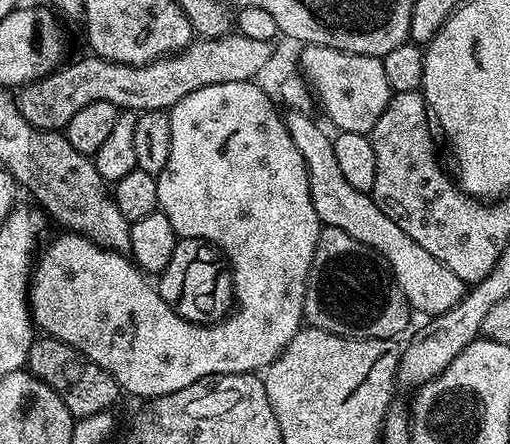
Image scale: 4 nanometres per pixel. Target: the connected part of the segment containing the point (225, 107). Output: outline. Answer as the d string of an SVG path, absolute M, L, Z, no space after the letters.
M244 79L243 81L227 81L226 83L208 83L203 85L203 89L195 89L195 93L187 93L184 97L176 103L173 108L168 112L169 124L171 125L171 153L167 157L167 165L161 170L161 174L157 176L157 188L159 189L159 201L157 202L158 208L166 212L171 221L171 225L175 229L175 233L178 237L184 237L186 239L203 239L206 243L213 244L218 251L222 252L228 262L229 270L233 273L233 297L235 300L235 306L230 310L226 318L220 319L218 323L192 323L187 321L183 317L173 314L172 309L167 306L159 297L152 297L153 299L136 299L133 296L133 283L129 279L113 279L113 271L109 267L105 267L105 255L106 252L102 250L98 244L94 243L91 239L86 239L84 235L79 235L76 233L61 233L58 239L53 239L49 244L44 247L43 250L36 256L35 266L31 272L31 286L29 288L29 310L33 318L36 330L38 332L44 333L48 338L58 339L63 341L67 345L71 345L75 348L80 355L85 355L91 360L95 365L99 365L107 373L111 373L111 377L115 377L118 388L122 392L125 391L129 395L142 395L142 400L148 401L151 399L157 399L161 395L166 395L167 393L175 393L179 389L187 389L187 385L191 385L195 381L199 381L203 377L208 375L248 375L250 373L260 372L262 369L269 366L269 364L275 361L275 357L281 355L281 350L284 349L286 345L291 341L291 337L295 337L295 333L301 330L303 326L303 316L305 314L305 290L307 289L307 281L309 280L309 270L313 264L313 258L315 257L315 245L319 241L319 233L323 226L321 218L315 213L315 205L311 205L311 189L309 188L309 182L307 181L307 165L303 161L303 153L299 153L299 149L295 149L295 141L291 141L291 133L287 133L287 125L283 118L282 112L277 112L278 104L272 103L269 100L269 95L264 91L263 88L257 84L257 81L250 81Z

